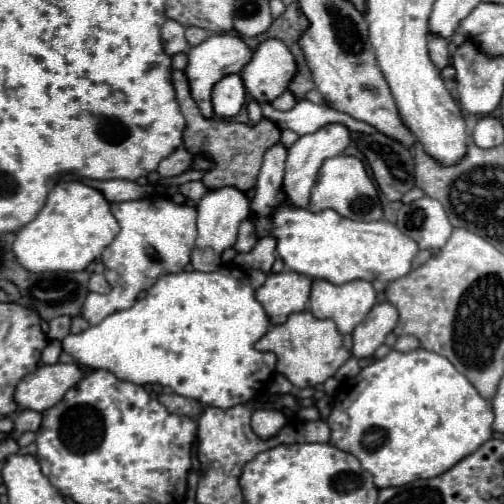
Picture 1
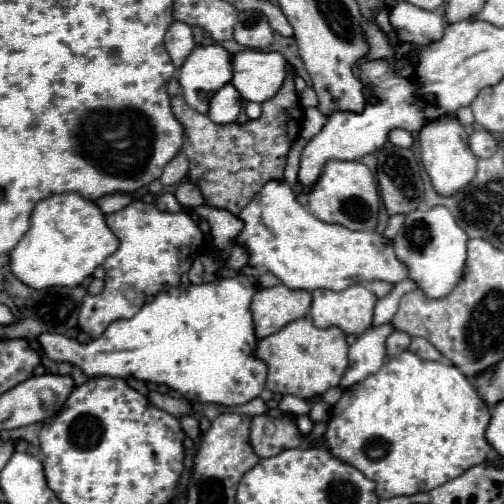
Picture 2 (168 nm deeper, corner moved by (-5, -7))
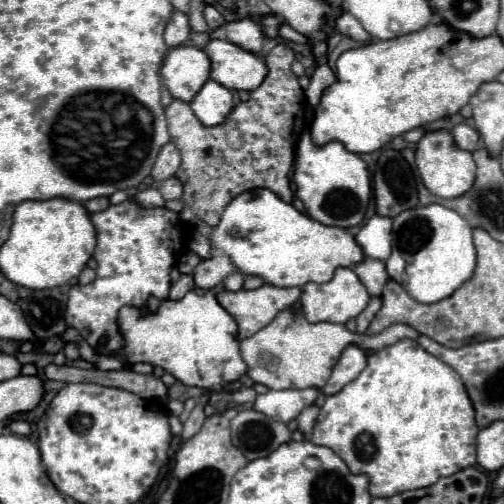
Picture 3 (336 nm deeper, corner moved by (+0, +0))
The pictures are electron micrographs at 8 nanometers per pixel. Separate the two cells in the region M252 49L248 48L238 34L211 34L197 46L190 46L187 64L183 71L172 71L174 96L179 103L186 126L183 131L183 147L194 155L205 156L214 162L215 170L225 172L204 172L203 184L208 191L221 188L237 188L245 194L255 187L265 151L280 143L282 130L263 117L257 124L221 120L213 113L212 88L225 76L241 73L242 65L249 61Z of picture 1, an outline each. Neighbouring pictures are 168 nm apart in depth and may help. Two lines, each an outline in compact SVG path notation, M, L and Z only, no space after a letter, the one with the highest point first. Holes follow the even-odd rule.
M223 33L211 34L204 42L197 46L190 46L187 55L187 64L182 72L185 73L189 83L191 97L205 118L214 117L211 101L212 88L225 76L241 73L242 65L249 61L252 49L248 48L242 37L238 34Z
M181 70L172 71L171 79L174 96L176 96L182 116L185 117L186 122L183 131L183 147L194 157L202 155L210 158L214 162L215 170L225 170L225 172L204 172L203 184L208 191L232 187L247 194L257 183L265 151L280 143L282 130L279 129L275 122L265 117L257 124L221 120L216 116L205 118L205 116L201 115L193 97L191 97L185 73Z

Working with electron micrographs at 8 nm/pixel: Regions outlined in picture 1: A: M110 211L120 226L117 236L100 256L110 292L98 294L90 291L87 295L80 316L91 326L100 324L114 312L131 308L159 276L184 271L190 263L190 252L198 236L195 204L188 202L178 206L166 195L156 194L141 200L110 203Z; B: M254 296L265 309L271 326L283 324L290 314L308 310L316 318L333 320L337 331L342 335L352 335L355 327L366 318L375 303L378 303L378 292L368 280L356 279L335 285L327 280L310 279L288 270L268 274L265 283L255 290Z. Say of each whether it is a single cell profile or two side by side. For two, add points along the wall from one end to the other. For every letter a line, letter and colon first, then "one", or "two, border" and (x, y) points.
A: one
B: two, border (312, 279), (309, 294), (307, 309)

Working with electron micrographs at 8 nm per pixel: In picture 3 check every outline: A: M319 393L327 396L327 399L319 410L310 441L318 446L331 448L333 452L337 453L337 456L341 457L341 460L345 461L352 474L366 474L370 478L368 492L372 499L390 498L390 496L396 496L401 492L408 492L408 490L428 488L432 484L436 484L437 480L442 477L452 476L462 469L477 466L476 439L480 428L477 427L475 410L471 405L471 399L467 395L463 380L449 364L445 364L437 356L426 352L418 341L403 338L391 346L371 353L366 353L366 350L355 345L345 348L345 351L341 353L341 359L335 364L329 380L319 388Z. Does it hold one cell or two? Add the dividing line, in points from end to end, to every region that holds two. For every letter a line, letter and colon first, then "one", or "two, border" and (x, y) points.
A: two, border (368, 353), (366, 363), (356, 377), (335, 393), (327, 396)

